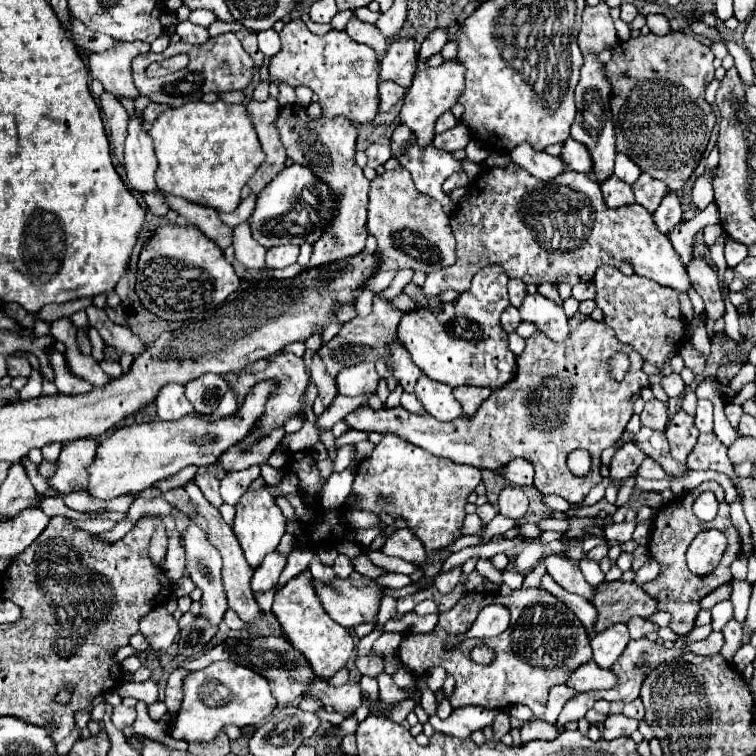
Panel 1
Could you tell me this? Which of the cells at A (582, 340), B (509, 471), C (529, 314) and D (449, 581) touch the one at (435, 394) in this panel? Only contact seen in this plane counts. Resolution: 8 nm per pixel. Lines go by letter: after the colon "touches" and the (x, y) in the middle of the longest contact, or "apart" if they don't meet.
A: touches (444, 421)
B: apart
C: apart
D: apart

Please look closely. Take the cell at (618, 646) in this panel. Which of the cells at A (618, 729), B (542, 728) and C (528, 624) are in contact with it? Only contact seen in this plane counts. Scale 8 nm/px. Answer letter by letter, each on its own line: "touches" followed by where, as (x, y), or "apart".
A: apart
B: apart
C: touches (591, 648)

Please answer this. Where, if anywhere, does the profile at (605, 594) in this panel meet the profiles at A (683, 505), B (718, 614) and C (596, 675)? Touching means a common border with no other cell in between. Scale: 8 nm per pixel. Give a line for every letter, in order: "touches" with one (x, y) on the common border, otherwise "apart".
A: touches (651, 595)
B: apart
C: apart

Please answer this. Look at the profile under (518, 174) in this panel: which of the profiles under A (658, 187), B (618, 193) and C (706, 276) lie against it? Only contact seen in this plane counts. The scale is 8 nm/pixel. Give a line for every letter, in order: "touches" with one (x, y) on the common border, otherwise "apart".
A: touches (644, 208)
B: touches (609, 205)
C: touches (688, 276)

